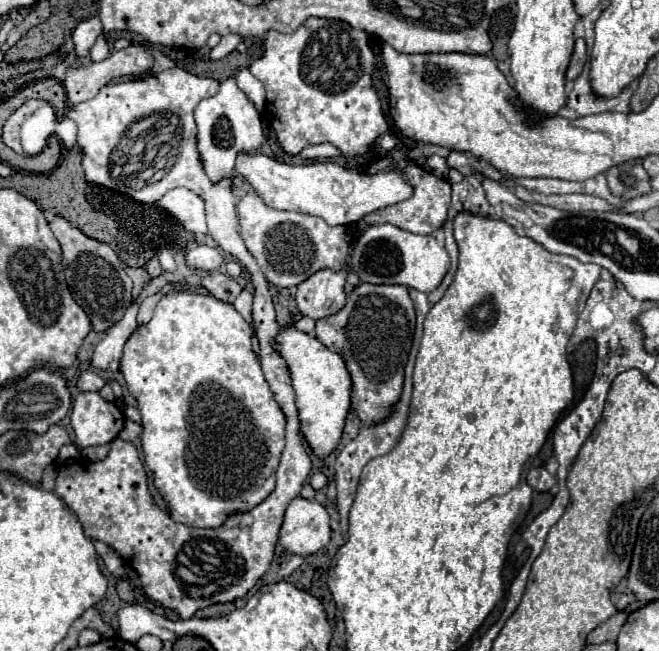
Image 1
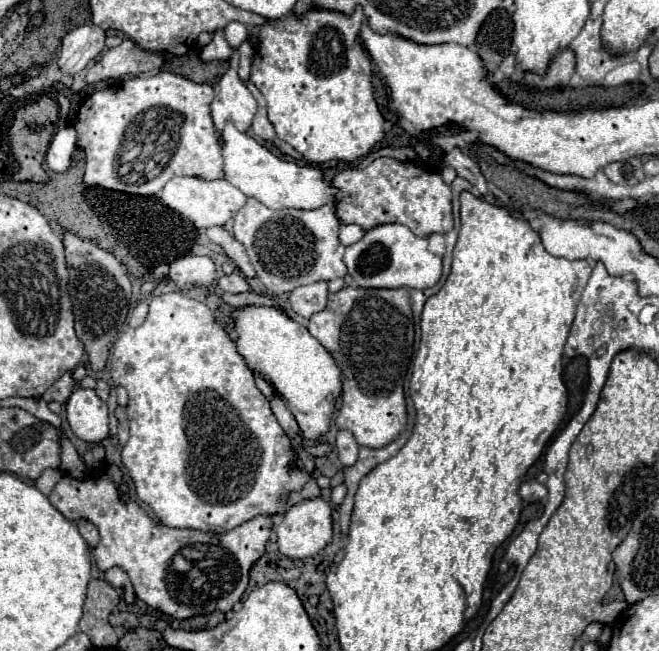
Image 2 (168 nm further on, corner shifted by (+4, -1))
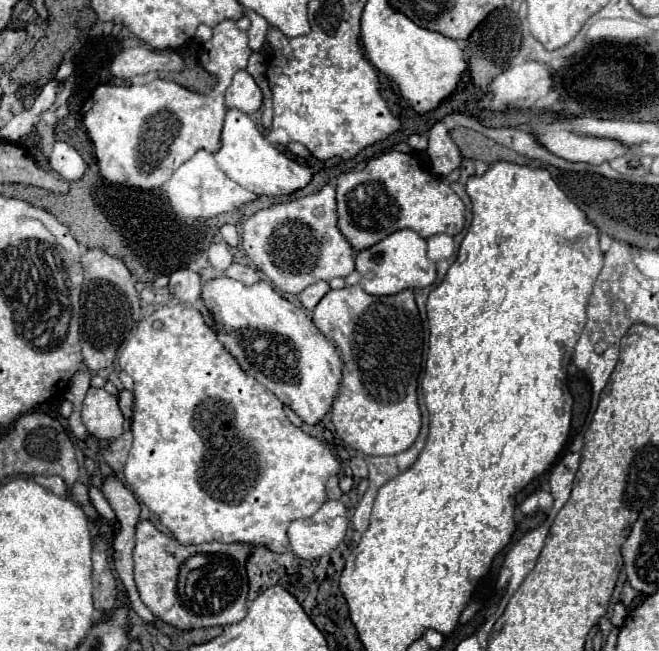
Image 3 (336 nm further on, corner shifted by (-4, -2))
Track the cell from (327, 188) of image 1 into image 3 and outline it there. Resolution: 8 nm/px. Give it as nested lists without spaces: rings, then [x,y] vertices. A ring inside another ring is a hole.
[[[228,108],[226,118],[224,118],[224,128],[222,128],[222,146],[218,152],[214,152],[214,160],[222,168],[222,172],[244,186],[246,190],[258,194],[258,196],[280,196],[280,194],[292,194],[300,188],[304,188],[310,180],[312,174],[306,166],[300,166],[298,162],[290,160],[286,154],[276,150],[264,134],[256,128],[256,124],[250,120],[248,114]]]

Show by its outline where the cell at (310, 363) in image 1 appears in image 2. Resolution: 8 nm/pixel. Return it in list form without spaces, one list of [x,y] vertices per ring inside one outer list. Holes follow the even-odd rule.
[[[244,307],[234,311],[234,321],[236,321],[236,345],[238,353],[246,359],[246,365],[254,371],[258,371],[274,389],[276,393],[286,401],[288,409],[298,421],[298,427],[302,435],[310,441],[318,441],[328,429],[332,415],[336,411],[336,399],[342,393],[342,373],[338,365],[334,363],[332,355],[308,333],[308,329],[288,315],[282,315],[282,311],[272,309],[272,307]]]

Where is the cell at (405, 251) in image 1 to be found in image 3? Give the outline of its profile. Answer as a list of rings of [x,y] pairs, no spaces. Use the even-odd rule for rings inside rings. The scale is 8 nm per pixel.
[[[398,230],[378,244],[358,252],[356,270],[362,276],[360,286],[374,296],[390,296],[406,288],[424,288],[436,280],[436,266],[426,258],[426,240],[412,230]]]

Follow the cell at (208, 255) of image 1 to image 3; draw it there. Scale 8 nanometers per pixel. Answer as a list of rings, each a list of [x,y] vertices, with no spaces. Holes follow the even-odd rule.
[[[180,268],[170,276],[170,284],[168,290],[184,304],[194,304],[200,298],[200,286],[202,286],[202,278],[200,274],[188,270],[188,268]]]

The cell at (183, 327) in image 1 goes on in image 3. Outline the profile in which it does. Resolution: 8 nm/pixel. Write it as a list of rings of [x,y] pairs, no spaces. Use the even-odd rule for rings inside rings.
[[[168,304],[168,306],[158,308],[146,320],[142,320],[138,324],[134,336],[122,348],[118,364],[120,364],[120,370],[128,372],[134,378],[134,390],[132,390],[134,392],[134,414],[132,414],[132,426],[130,426],[134,438],[132,438],[128,462],[124,466],[124,478],[126,478],[128,488],[136,494],[136,498],[142,500],[160,518],[160,522],[172,532],[172,536],[184,546],[216,540],[216,542],[224,542],[224,544],[244,542],[250,546],[264,546],[266,550],[276,552],[276,554],[288,552],[286,530],[288,530],[290,522],[294,522],[298,518],[310,518],[328,500],[326,480],[330,476],[338,474],[338,470],[340,470],[340,462],[338,462],[332,446],[302,432],[302,428],[294,426],[286,418],[282,402],[266,386],[256,382],[256,378],[252,378],[250,374],[240,370],[238,362],[224,350],[224,346],[220,346],[214,330],[204,324],[202,314],[190,306]],[[154,320],[160,320],[164,326],[160,330],[150,328]]]

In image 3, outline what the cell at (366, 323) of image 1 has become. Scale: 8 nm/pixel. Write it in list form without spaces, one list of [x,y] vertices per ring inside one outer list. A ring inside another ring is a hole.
[[[360,286],[330,290],[314,308],[316,328],[342,354],[344,376],[332,402],[332,424],[344,444],[370,456],[394,456],[408,450],[420,432],[418,376],[424,334],[414,292],[372,296]]]

